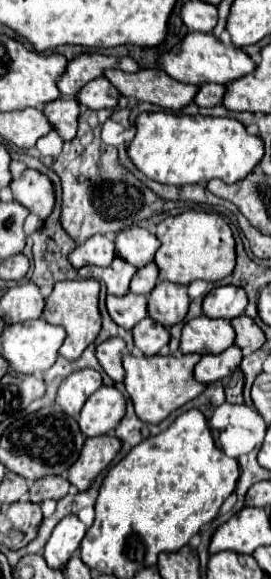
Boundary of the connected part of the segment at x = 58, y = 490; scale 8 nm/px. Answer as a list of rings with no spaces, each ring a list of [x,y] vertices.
[[[49,475],[45,479],[37,479],[31,487],[29,487],[29,501],[33,503],[43,503],[45,499],[61,499],[67,495],[69,491],[69,483],[67,479],[59,477],[59,475]]]

